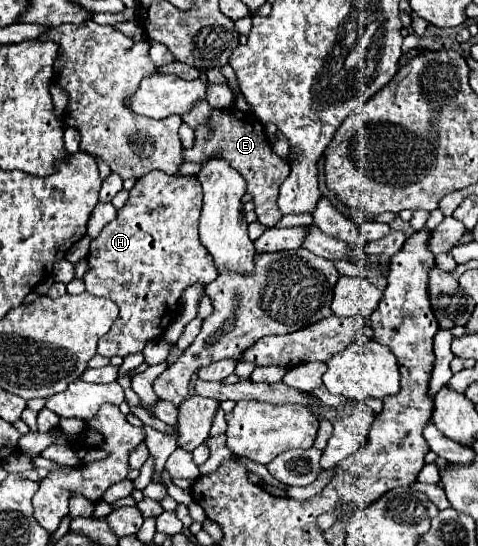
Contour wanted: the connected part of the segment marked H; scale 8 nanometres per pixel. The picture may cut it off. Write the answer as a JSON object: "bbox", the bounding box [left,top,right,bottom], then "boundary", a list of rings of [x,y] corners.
{"bbox":[84,171,218,357],"boundary":[[[150,171],[130,189],[130,197],[116,219],[92,239],[88,271],[84,273],[86,291],[112,299],[120,309],[112,329],[98,341],[102,357],[142,353],[146,343],[158,339],[176,319],[184,289],[196,283],[208,285],[218,277],[210,253],[198,237],[200,209],[202,187],[196,177],[170,177],[162,171]]]}

